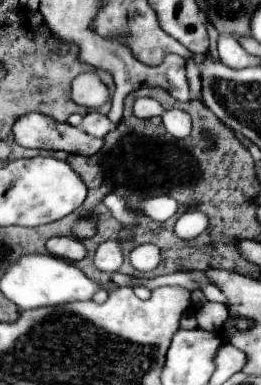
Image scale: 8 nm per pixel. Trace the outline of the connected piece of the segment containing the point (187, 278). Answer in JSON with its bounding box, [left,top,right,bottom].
[143,271,209,291]

